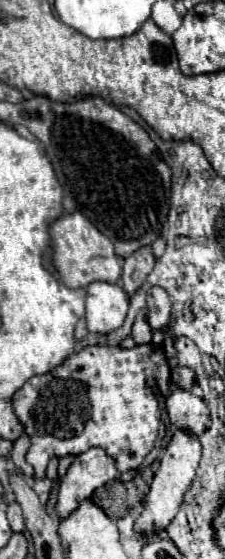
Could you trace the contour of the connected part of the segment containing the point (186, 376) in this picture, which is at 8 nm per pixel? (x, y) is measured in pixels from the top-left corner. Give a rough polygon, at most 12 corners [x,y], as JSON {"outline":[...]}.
{"outline":[[176,367],[174,379],[182,389],[192,389],[196,379],[190,367]]}

